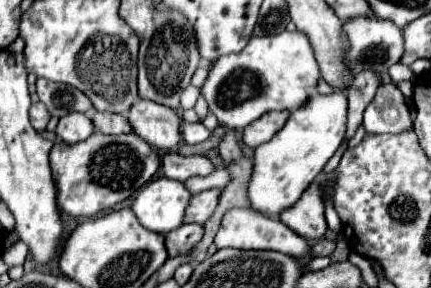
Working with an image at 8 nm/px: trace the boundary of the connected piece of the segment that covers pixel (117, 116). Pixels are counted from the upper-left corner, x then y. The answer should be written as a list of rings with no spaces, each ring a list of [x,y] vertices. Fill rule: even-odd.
[[[93,111],[91,121],[93,121],[95,129],[101,131],[101,133],[105,133],[105,135],[131,133],[131,125],[125,119],[125,115],[121,115],[121,113],[101,113],[101,111]]]

